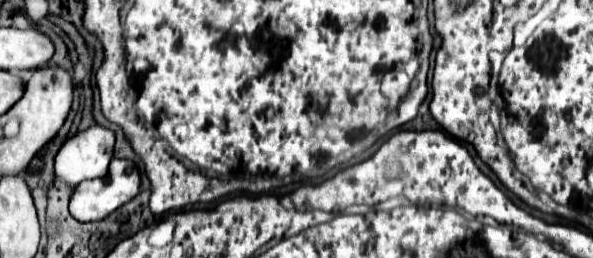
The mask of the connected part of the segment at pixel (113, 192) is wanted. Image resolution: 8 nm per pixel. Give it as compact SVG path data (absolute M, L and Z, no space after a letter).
M113 158L109 164L109 172L103 178L85 180L79 186L75 186L71 202L69 202L69 212L75 220L81 220L81 222L103 220L111 212L115 212L119 206L131 202L139 194L139 186L141 186L141 174L139 174L137 166L131 160Z

